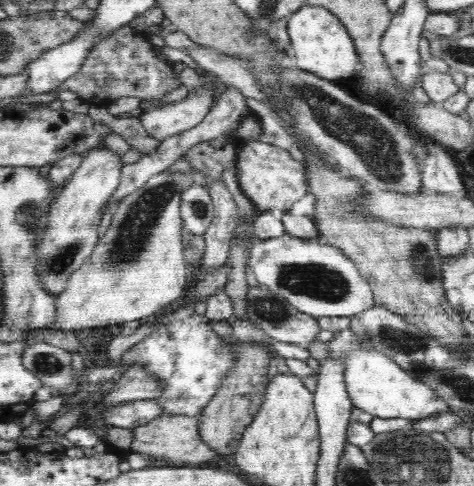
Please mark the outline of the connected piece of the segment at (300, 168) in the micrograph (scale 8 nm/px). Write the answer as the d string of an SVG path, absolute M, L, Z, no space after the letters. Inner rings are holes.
M255 140L244 142L239 146L237 165L240 169L239 188L260 211L278 208L291 212L293 205L309 192L306 166L295 160L286 149Z

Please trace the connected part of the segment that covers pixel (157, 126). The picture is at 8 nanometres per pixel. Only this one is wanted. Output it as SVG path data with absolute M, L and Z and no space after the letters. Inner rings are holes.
M202 88L196 96L190 96L182 102L164 105L164 108L152 108L152 112L145 110L140 115L141 123L152 138L164 142L166 138L190 130L202 122L211 109L214 100L212 88Z

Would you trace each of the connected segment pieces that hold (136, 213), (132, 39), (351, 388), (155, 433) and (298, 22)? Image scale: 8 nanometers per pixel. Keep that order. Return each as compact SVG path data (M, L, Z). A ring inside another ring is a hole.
M166 169L155 174L132 194L119 201L111 223L100 237L86 262L70 275L64 292L56 296L57 317L52 328L54 333L92 330L110 324L124 324L132 320L150 320L163 312L175 300L184 297L189 291L186 286L186 262L182 244L184 222L180 218L180 192L194 186L194 178L188 172L171 172Z
M121 26L97 42L89 50L80 70L66 79L66 90L76 92L82 102L90 104L94 99L100 99L94 106L102 106L127 97L151 101L162 99L182 86L180 77L172 71L172 64L160 59L148 36L132 27Z
M349 329L336 332L328 342L328 359L344 360L344 384L354 407L378 418L408 418L417 421L448 410L435 391L408 375L402 367L376 349L364 349Z
M160 414L156 418L142 423L133 429L134 440L131 450L144 454L147 458L164 458L170 466L182 466L182 464L202 464L210 458L214 458L215 448L208 447L204 440L200 439L199 422L200 414Z
M304 5L288 18L287 31L291 47L295 50L297 66L302 70L314 72L326 80L338 80L350 76L358 64L359 55L351 34L332 11L323 6Z

